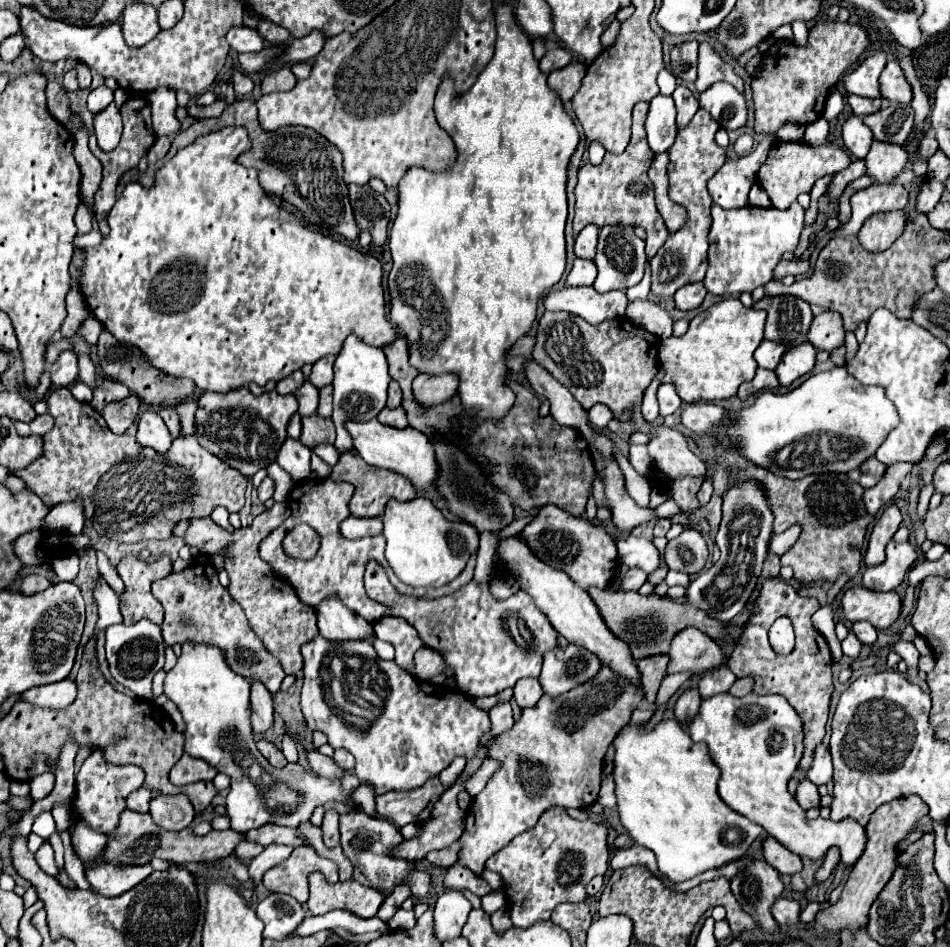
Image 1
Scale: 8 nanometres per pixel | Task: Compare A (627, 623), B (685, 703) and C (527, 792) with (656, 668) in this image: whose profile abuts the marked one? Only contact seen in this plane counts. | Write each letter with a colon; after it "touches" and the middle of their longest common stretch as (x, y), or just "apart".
A: touches (652, 656)
B: apart
C: touches (643, 693)

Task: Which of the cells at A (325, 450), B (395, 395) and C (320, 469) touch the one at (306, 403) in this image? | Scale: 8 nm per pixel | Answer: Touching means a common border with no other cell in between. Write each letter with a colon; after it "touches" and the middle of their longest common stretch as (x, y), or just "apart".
A: apart
B: apart
C: apart

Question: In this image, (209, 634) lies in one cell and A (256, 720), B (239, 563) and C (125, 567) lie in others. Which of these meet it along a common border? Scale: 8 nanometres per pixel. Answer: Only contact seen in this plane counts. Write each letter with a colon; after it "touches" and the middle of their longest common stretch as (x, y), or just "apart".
A: touches (263, 684)
B: touches (255, 632)
C: touches (156, 598)

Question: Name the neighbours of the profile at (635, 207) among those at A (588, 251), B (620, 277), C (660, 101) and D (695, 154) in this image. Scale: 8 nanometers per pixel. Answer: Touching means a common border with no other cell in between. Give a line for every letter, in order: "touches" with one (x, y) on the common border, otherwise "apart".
A: touches (586, 226)
B: touches (618, 223)
C: touches (646, 132)
D: touches (659, 247)

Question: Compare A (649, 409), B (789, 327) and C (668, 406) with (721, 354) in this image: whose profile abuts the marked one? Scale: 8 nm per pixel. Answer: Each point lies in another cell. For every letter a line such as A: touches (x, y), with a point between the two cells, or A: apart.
A: touches (661, 375)
B: touches (765, 319)
C: touches (675, 389)

